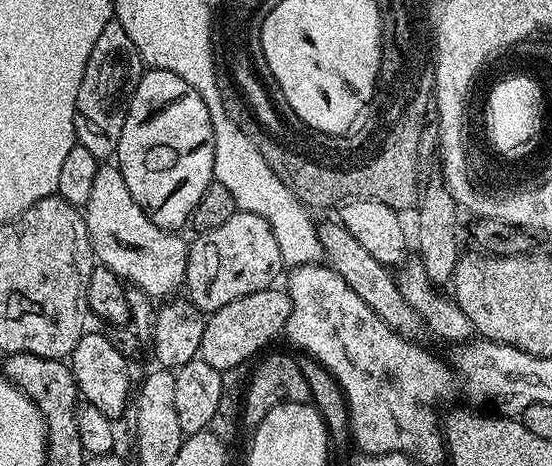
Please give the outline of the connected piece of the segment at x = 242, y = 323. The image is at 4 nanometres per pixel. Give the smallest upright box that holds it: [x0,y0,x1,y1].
[200,288,291,372]

